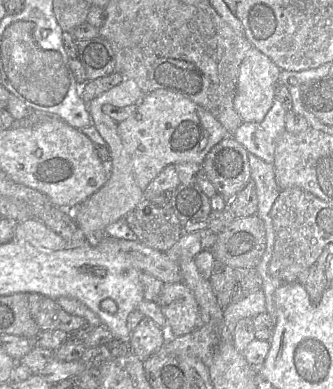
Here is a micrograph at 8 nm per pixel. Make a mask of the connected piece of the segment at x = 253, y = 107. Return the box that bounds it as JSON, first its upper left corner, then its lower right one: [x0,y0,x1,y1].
[234,46,281,122]

